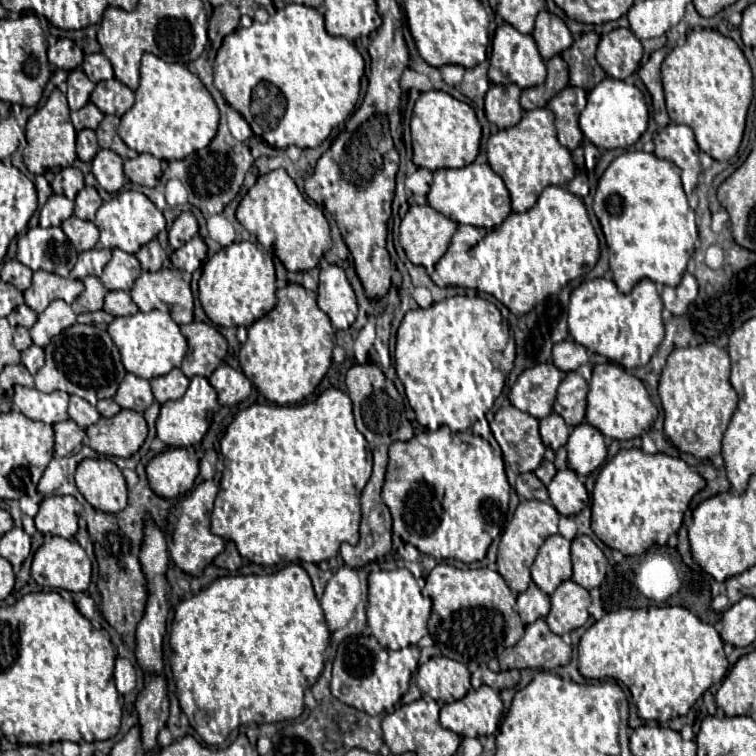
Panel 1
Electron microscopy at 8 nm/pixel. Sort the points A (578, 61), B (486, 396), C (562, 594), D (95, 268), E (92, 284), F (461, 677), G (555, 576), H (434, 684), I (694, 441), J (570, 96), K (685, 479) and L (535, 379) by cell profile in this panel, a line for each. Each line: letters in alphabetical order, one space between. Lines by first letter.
A
B
C
D
E
F H
G
I
J
K
L

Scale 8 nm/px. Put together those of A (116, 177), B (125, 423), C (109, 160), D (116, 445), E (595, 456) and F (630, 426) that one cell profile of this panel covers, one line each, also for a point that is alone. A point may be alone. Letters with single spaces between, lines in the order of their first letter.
A C
B D
E
F

